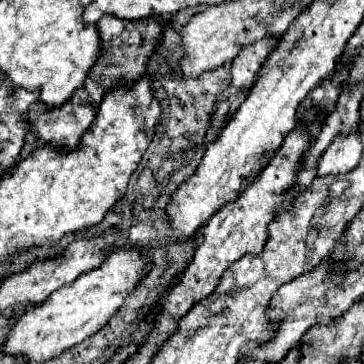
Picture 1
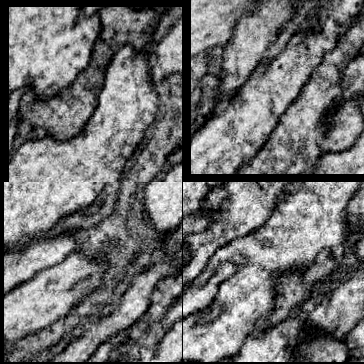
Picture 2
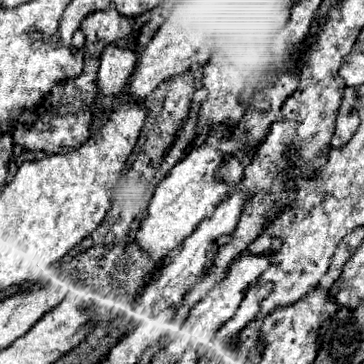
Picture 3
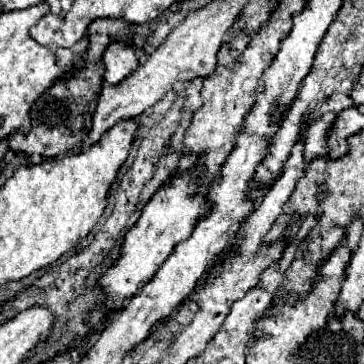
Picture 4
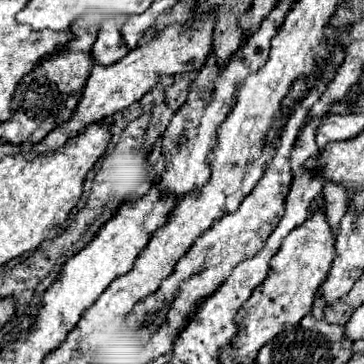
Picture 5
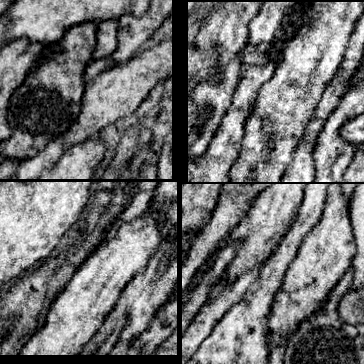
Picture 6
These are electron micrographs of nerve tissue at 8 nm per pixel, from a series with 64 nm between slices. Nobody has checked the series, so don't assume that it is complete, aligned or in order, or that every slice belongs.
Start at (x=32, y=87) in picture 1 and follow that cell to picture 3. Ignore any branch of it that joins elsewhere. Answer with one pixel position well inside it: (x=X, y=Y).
(x=7, y=73)

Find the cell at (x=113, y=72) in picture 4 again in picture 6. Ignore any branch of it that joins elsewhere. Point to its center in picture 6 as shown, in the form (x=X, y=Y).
(x=108, y=31)

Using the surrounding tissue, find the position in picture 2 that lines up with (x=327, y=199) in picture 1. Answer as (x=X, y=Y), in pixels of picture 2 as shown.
(x=317, y=186)

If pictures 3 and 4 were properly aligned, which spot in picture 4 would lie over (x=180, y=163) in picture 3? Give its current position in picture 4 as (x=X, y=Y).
(x=179, y=172)

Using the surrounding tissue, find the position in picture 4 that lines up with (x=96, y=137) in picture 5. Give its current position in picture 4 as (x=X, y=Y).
(x=110, y=148)

